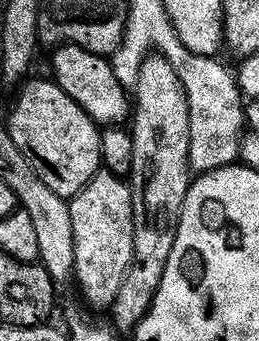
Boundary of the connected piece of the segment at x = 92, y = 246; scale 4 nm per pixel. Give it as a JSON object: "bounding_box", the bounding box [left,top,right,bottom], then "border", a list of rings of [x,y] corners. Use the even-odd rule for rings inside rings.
{"bounding_box":[69,171,133,309],"border":[[[111,171],[96,172],[76,196],[70,197],[69,214],[73,218],[74,283],[79,283],[79,292],[92,309],[110,309],[133,254],[130,183]]]}

